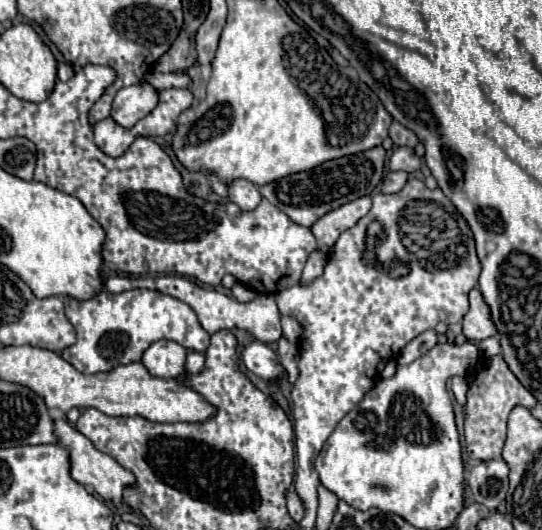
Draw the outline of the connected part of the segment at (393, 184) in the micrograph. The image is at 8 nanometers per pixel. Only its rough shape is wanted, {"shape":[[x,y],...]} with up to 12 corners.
{"shape":[[388,172],[382,194],[400,192],[406,172]]}

